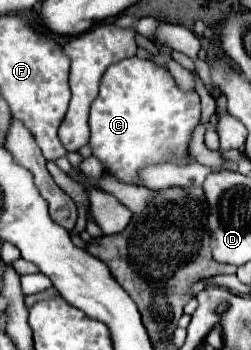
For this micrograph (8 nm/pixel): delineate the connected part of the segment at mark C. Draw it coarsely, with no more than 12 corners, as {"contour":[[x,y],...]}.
{"contour":[[128,57],[108,67],[88,145],[132,185],[192,163],[200,95]]}

